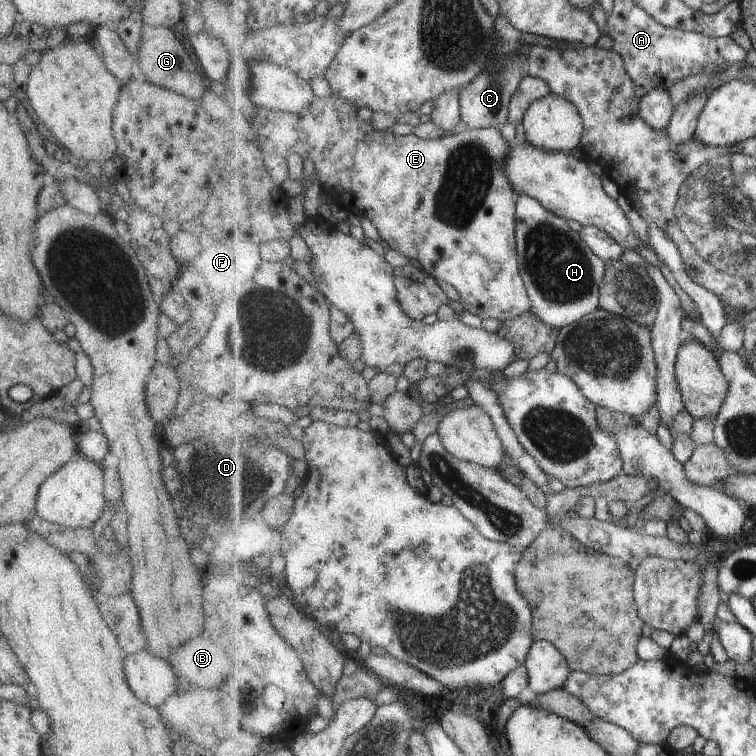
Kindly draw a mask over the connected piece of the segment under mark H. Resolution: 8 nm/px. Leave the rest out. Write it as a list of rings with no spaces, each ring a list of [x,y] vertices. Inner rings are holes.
[[[527,194],[519,195],[516,216],[518,259],[531,298],[531,314],[553,328],[563,328],[600,308],[601,282],[608,264],[591,250],[580,232]]]

